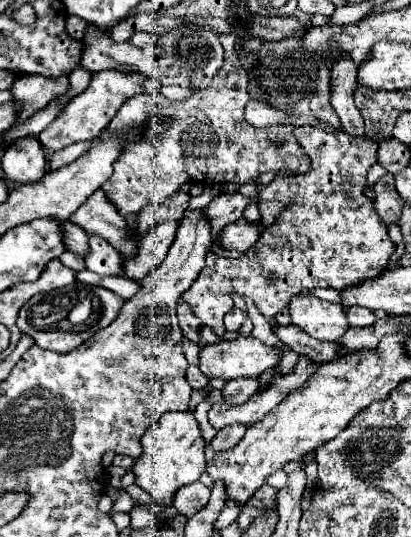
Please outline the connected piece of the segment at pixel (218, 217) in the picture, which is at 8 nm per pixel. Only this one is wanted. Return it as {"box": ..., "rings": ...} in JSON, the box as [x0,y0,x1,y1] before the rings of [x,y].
{"box":[203,192,255,258],"rings":[[[223,192],[219,194],[203,212],[209,218],[211,224],[211,236],[213,236],[213,252],[219,256],[229,256],[229,258],[239,258],[242,253],[235,250],[223,250],[217,242],[221,230],[231,224],[237,222],[239,218],[243,218],[243,212],[247,210],[247,206],[255,204],[255,200],[251,200],[249,196],[243,196],[241,192]]]}

